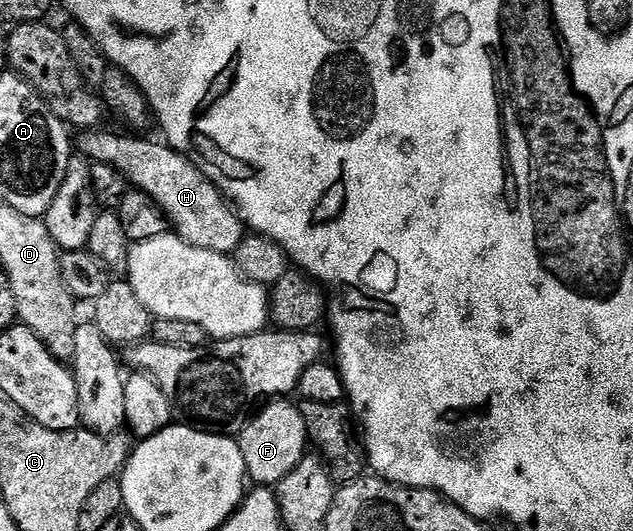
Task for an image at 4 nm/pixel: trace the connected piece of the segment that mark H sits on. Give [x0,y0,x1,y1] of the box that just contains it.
[77,131,245,255]

